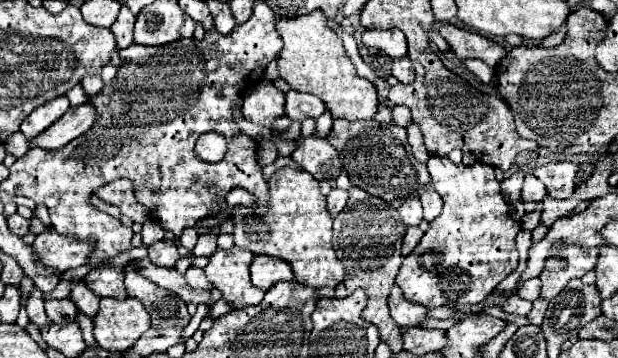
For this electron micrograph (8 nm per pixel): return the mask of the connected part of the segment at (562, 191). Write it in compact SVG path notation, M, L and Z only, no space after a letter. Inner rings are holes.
M561 161L561 163L547 163L535 169L533 173L539 181L543 181L549 197L555 199L569 199L575 191L573 179L577 175L577 163Z

